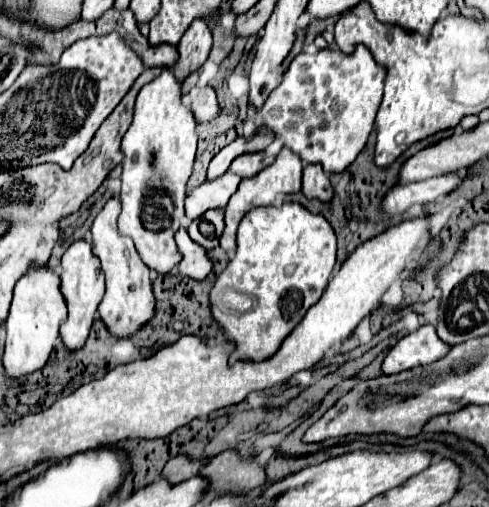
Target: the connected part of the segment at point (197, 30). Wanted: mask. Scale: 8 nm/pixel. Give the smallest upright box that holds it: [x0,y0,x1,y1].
[167,20,211,82]

